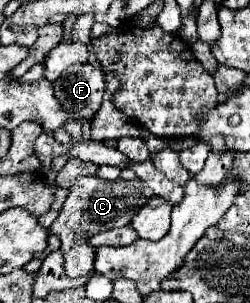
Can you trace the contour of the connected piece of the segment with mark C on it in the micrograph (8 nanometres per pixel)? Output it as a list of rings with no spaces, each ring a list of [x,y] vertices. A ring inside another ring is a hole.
[[[97,175],[93,177],[81,177],[67,193],[67,199],[59,211],[59,217],[51,225],[51,233],[61,239],[61,253],[65,257],[65,271],[69,277],[81,277],[93,271],[93,257],[95,249],[89,245],[89,237],[107,231],[111,227],[123,227],[129,225],[135,217],[137,209],[147,201],[151,195],[151,189],[141,181],[105,181]]]

